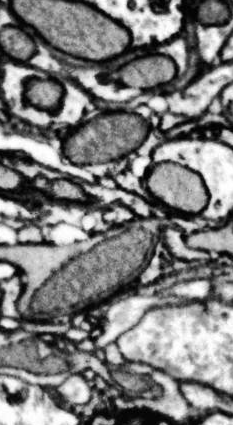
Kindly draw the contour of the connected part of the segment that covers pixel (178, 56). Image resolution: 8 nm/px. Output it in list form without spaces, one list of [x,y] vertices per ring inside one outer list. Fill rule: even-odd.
[[[179,35],[179,37],[175,37],[175,39],[159,45],[159,47],[155,47],[155,53],[167,55],[167,57],[171,57],[175,61],[177,75],[185,73],[187,61],[189,61],[189,51],[191,51],[191,47],[189,47],[189,43],[187,43],[187,39],[183,35]]]

